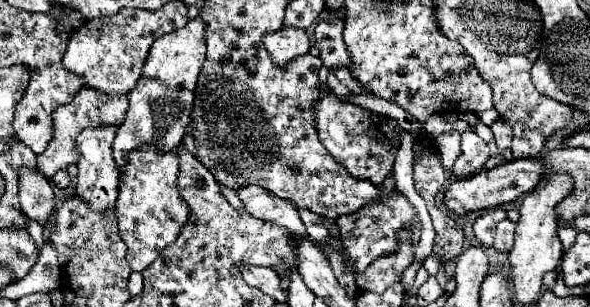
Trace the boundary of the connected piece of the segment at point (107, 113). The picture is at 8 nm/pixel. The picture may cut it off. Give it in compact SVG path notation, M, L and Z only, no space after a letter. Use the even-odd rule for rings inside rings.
M82 88L70 104L58 106L52 112L54 120L54 138L50 140L48 148L38 156L38 170L52 178L58 170L68 168L70 164L78 162L78 148L76 148L76 136L86 128L98 128L98 126L120 126L128 112L128 96L126 94L104 94L92 88Z

